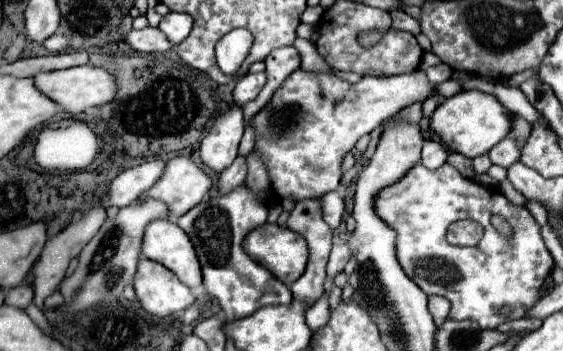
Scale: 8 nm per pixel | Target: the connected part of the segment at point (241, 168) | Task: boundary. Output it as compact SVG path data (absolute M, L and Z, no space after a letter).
M237 156L235 162L221 172L219 192L221 194L231 192L233 188L237 188L239 184L245 182L245 176L247 176L247 160L245 160L245 156Z

